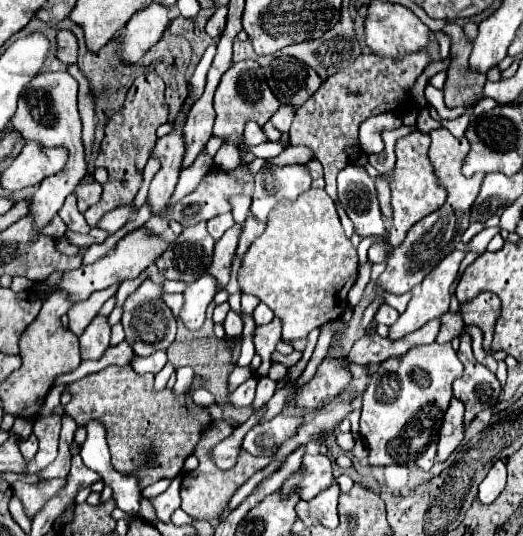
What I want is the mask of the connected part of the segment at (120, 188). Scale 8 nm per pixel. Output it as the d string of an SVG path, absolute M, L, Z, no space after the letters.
M144 74L134 80L128 90L124 108L110 118L106 124L106 136L100 146L100 154L96 158L96 166L104 166L110 174L110 182L104 184L104 192L98 204L84 212L86 222L94 228L98 220L110 212L112 208L126 206L134 200L142 186L142 170L148 162L148 152L156 144L156 128L168 120L168 106L164 102L164 82L156 74Z

